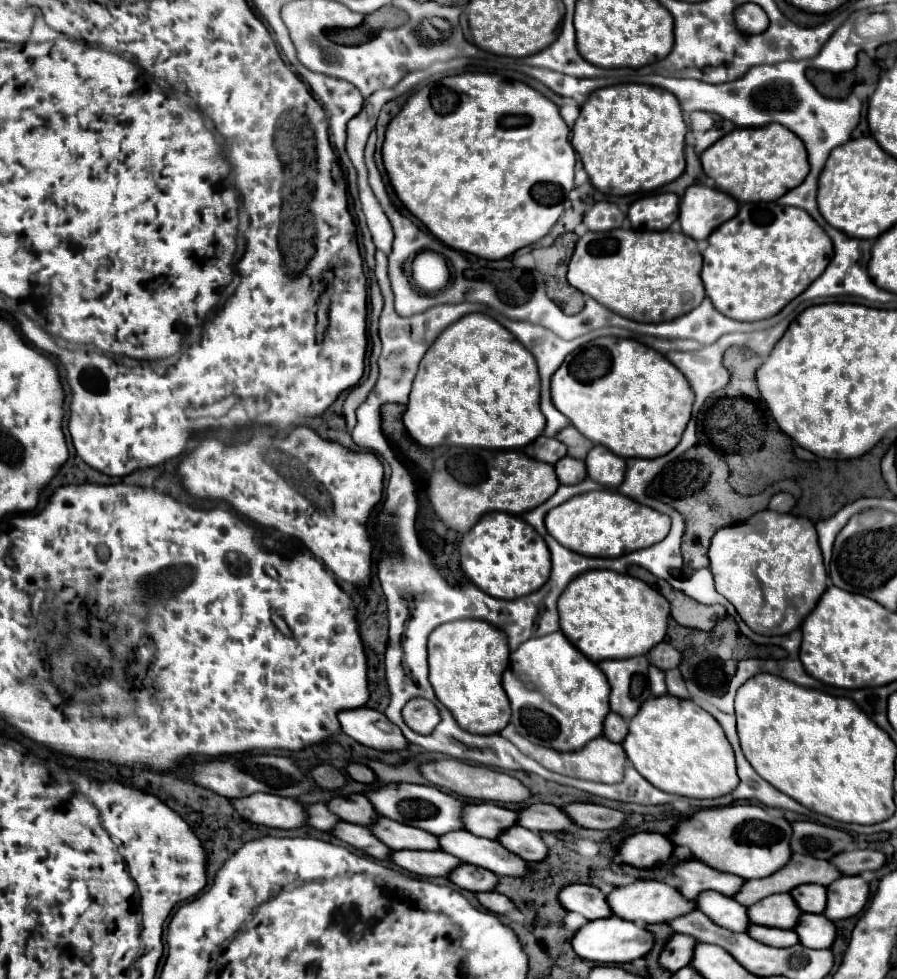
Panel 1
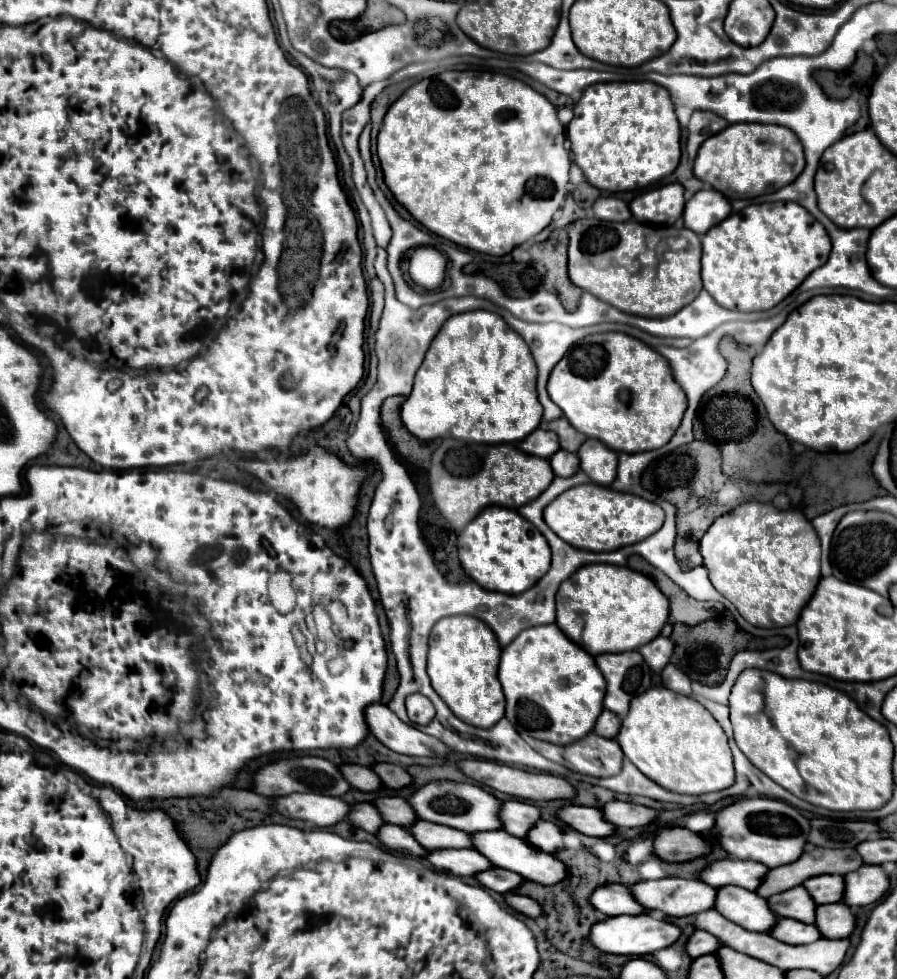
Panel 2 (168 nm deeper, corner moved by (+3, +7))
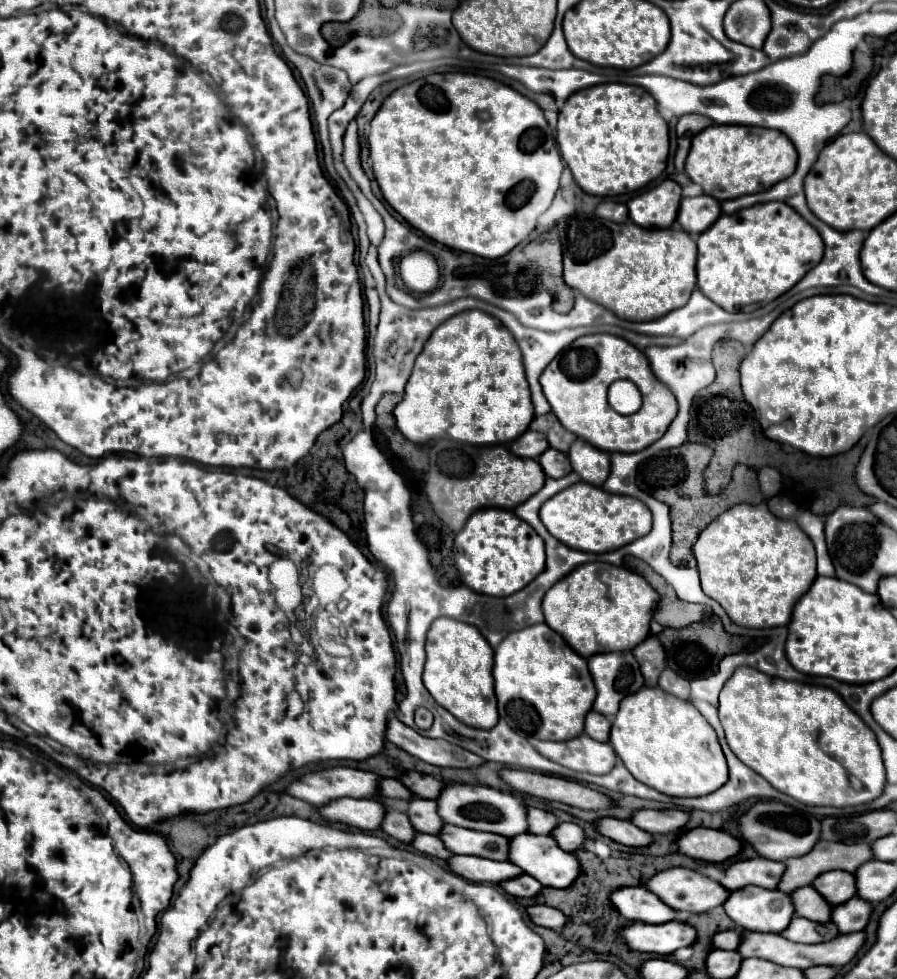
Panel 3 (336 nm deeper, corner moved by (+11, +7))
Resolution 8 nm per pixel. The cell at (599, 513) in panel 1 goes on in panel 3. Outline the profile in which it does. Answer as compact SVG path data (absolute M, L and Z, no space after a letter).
M578 482L546 500L540 508L540 520L546 530L562 544L582 552L610 552L618 550L636 538L642 538L652 528L652 514L648 506L632 496L610 494L588 482Z

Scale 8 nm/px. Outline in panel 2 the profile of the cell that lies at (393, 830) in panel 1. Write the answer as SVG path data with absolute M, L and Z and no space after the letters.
M418 820L410 832L416 836L416 840L428 848L428 850L448 850L448 848L474 848L472 846L472 834L444 826L444 824L432 824L426 820Z

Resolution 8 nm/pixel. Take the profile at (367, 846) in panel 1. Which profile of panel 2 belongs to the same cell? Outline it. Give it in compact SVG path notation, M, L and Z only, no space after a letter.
M386 824L378 832L378 838L394 852L412 854L412 856L418 856L418 858L424 858L424 856L430 854L424 846L420 846L420 842L416 842L416 838L412 836L412 832L408 828L402 828L402 826L396 826L396 824Z

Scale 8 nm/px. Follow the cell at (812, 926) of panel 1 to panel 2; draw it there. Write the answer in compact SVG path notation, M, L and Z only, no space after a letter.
M842 902L824 904L818 906L816 926L824 938L848 938L856 928L856 916L852 914L850 906L844 906Z

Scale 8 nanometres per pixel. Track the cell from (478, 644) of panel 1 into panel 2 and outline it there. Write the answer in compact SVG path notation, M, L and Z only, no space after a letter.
M446 616L430 634L428 676L436 694L464 722L476 728L492 728L504 716L504 694L498 680L500 644L492 630L472 616Z

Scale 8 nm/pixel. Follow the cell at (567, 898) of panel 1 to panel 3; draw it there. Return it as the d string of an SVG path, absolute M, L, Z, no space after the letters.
M644 886L618 888L610 894L610 902L628 922L640 920L646 924L664 924L668 920L676 920L676 910L664 906L664 902L660 902Z

